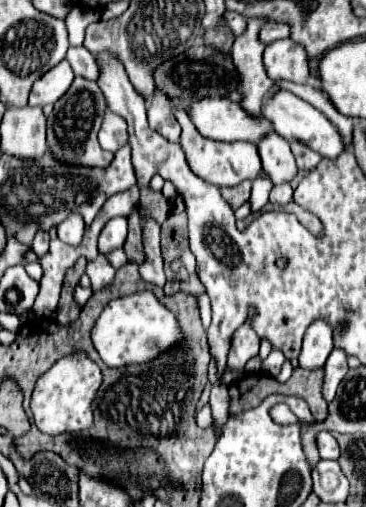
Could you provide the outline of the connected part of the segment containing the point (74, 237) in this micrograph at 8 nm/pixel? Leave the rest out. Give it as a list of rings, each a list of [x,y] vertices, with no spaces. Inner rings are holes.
[[[72,214],[58,226],[58,238],[70,246],[76,246],[82,242],[84,228],[84,220],[80,220],[78,214]]]

